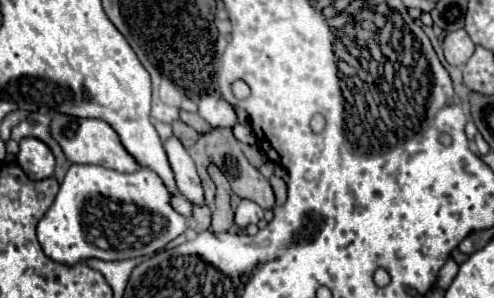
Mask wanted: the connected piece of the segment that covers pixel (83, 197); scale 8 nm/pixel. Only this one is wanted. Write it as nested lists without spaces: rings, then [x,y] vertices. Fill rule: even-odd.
[[[72,165],[36,231],[42,251],[52,261],[72,267],[86,259],[120,261],[154,255],[184,229],[186,219],[170,207],[170,193],[154,171],[120,173],[102,165]]]

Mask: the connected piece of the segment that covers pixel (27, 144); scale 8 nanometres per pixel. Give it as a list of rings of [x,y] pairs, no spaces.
[[[22,139],[16,159],[18,159],[18,165],[26,171],[26,175],[30,175],[30,179],[34,181],[52,177],[54,173],[54,163],[56,163],[54,155],[38,139]]]

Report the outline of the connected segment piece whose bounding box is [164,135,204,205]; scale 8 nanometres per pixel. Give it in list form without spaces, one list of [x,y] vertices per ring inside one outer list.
[[[172,135],[170,139],[166,139],[164,149],[166,149],[168,161],[174,169],[178,191],[186,199],[190,199],[194,205],[202,205],[204,203],[204,191],[202,191],[202,185],[200,185],[200,177],[196,173],[194,161],[188,155],[188,151],[184,149],[184,145]]]

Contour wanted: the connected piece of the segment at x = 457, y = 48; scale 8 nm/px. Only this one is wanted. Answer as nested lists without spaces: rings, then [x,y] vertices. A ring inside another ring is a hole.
[[[458,29],[454,33],[450,33],[444,43],[442,43],[442,49],[444,49],[444,57],[450,65],[456,65],[456,67],[462,67],[470,55],[474,53],[476,45],[472,43],[472,39],[468,37],[466,29]]]

